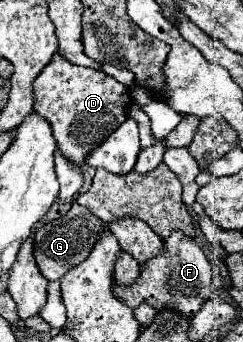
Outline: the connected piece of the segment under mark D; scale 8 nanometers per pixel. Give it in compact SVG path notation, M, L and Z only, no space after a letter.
M59 52L53 54L51 62L41 70L33 82L35 92L35 112L51 122L57 148L63 150L63 156L71 160L77 168L87 164L87 156L111 134L129 114L129 88L119 84L113 76L95 70L71 64Z

